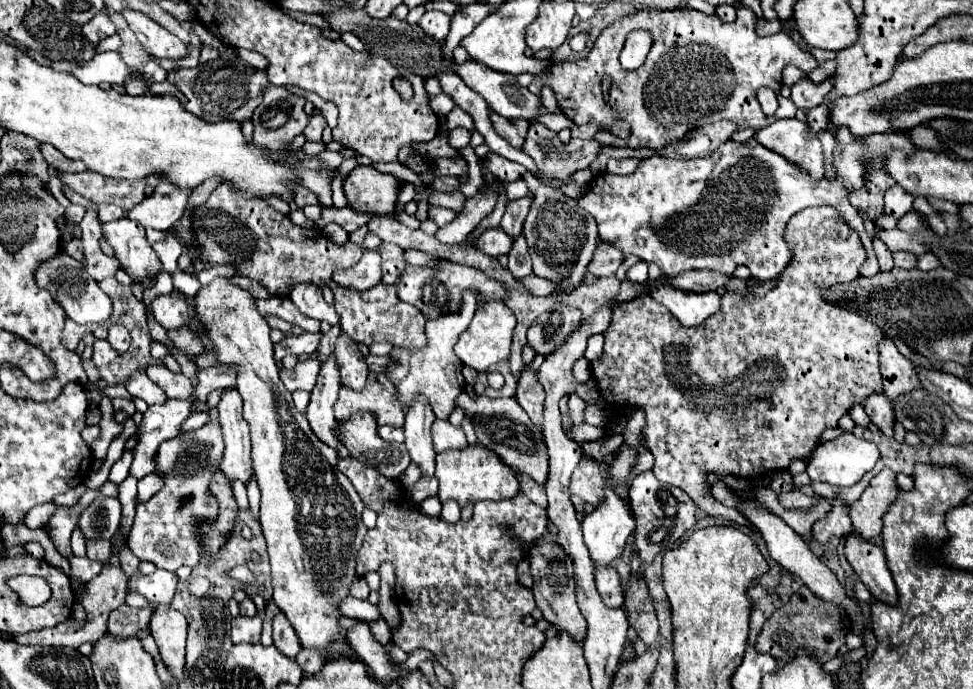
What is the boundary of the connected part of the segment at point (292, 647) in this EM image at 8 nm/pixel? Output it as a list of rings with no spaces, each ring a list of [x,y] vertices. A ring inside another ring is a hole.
[[[281,611],[273,619],[273,641],[275,641],[275,647],[281,653],[285,653],[287,657],[295,657],[301,651],[301,643],[297,641],[297,633],[289,625],[287,617]]]

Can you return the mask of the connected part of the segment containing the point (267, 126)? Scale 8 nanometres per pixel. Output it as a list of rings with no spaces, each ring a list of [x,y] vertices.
[[[269,85],[269,89],[265,91],[265,97],[263,97],[263,103],[257,107],[257,111],[253,113],[253,125],[255,125],[255,131],[253,131],[253,143],[255,145],[263,145],[267,149],[283,149],[285,145],[289,145],[299,133],[303,133],[303,129],[307,127],[309,123],[309,117],[307,113],[303,111],[307,99],[301,97],[301,95],[295,95],[291,91],[287,91],[285,87],[275,87],[275,85]]]

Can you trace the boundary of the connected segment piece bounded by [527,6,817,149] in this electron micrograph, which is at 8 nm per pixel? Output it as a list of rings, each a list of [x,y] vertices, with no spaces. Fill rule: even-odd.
[[[745,6],[738,7],[737,18],[731,23],[695,9],[637,9],[605,27],[589,57],[549,67],[547,73],[535,75],[527,89],[541,97],[541,87],[551,87],[561,111],[577,125],[611,125],[613,119],[629,121],[631,137],[623,141],[625,147],[657,149],[677,143],[681,139],[681,121],[733,121],[739,129],[751,127],[759,131],[777,119],[795,117],[797,107],[791,99],[779,101],[775,115],[767,117],[759,107],[757,89],[771,87],[779,95],[781,71],[785,65],[797,65],[799,69],[811,71],[817,67],[817,61],[811,53],[801,51],[785,33],[791,29],[789,22],[780,21],[782,30],[779,33],[760,37],[755,31],[756,21],[754,12]],[[633,29],[651,31],[655,43],[645,63],[635,71],[627,71],[619,63],[619,53],[627,33]],[[605,73],[613,77],[607,99],[601,91]]]

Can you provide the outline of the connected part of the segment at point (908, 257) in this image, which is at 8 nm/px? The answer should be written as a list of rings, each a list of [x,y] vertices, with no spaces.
[[[893,253],[893,259],[895,259],[895,265],[897,267],[903,267],[903,269],[913,269],[915,263],[917,263],[917,257],[913,253]]]

